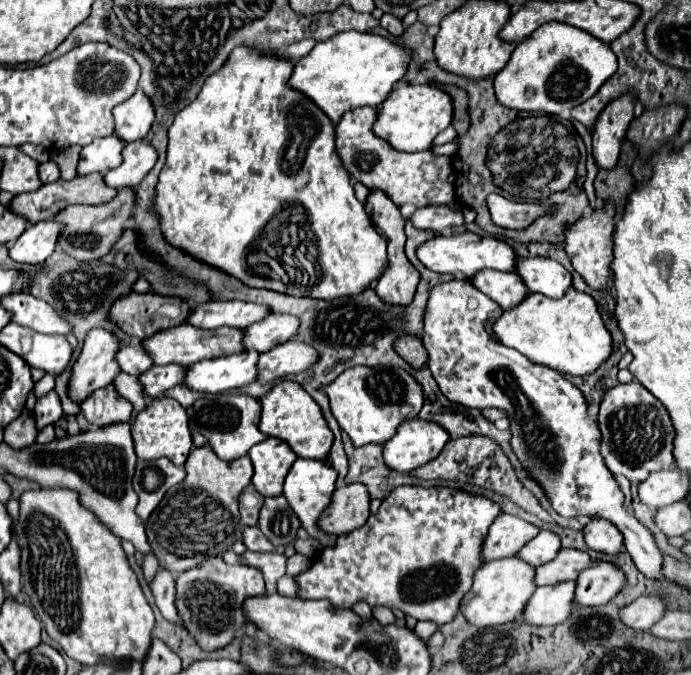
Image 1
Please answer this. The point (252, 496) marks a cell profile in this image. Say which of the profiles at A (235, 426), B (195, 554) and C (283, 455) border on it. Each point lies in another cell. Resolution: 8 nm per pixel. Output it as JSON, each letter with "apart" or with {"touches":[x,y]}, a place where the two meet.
{"A":"apart","B":{"touches":[238,506]},"C":{"touches":[257,490]}}

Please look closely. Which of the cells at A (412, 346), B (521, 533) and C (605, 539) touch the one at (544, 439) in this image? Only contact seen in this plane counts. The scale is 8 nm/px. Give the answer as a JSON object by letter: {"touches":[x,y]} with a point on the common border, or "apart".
{"A":{"touches":[425,349]},"B":"apart","C":{"touches":[610,522]}}

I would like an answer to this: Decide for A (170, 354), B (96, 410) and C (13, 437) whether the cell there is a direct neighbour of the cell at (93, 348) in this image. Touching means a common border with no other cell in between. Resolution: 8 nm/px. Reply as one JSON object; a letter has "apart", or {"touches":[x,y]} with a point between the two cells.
{"A":"apart","B":{"touches":[96,389]},"C":"apart"}

